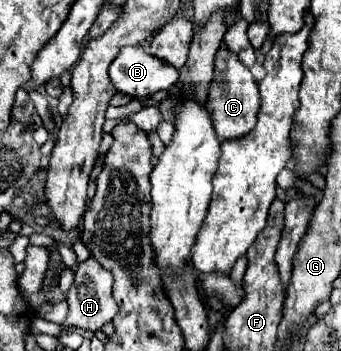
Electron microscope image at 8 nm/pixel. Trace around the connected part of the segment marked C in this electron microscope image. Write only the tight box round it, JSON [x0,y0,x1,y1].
[207,46,259,140]

